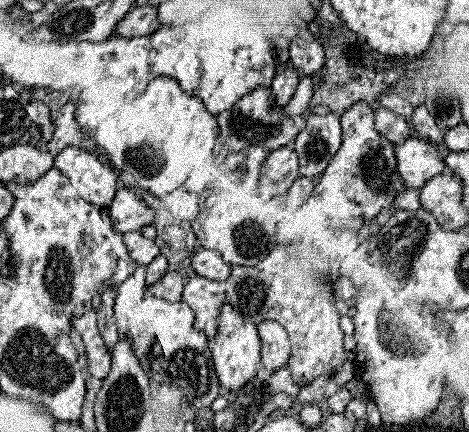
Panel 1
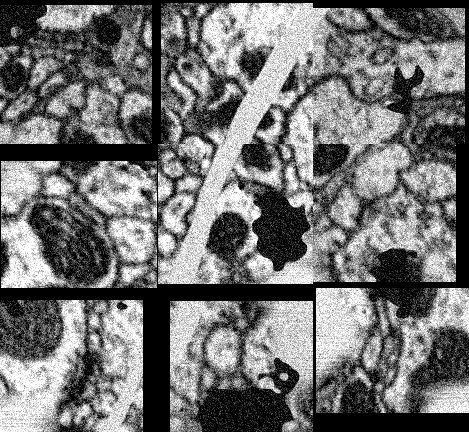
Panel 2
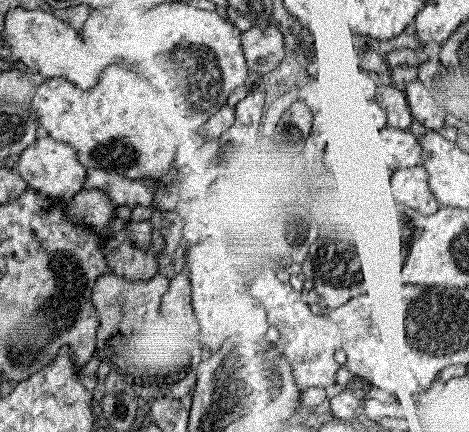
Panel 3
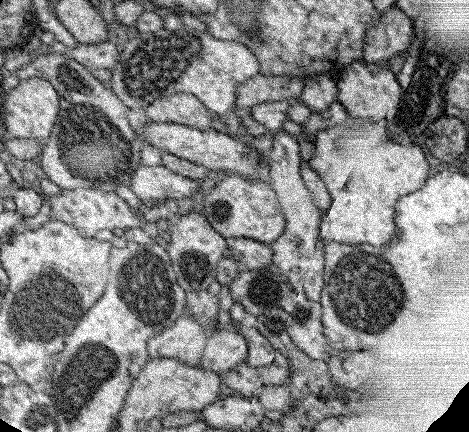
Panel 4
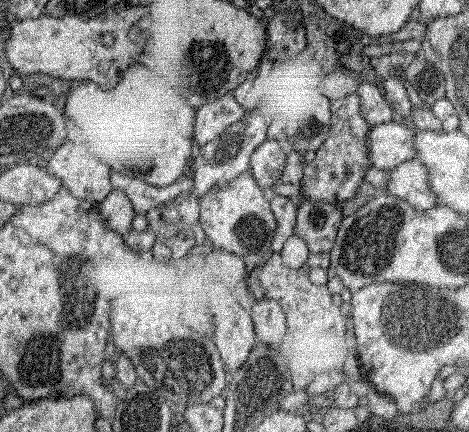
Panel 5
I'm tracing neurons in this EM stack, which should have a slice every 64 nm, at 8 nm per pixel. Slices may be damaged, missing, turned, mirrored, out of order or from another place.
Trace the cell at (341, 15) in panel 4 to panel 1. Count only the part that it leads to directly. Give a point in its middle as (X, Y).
(63, 248)

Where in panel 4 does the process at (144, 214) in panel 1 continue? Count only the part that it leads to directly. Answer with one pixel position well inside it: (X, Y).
(319, 93)

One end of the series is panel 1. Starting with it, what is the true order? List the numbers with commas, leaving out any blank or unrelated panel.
1, 2, 5, 3, 4

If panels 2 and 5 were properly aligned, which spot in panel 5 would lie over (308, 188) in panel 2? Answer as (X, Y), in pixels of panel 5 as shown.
(175, 186)

